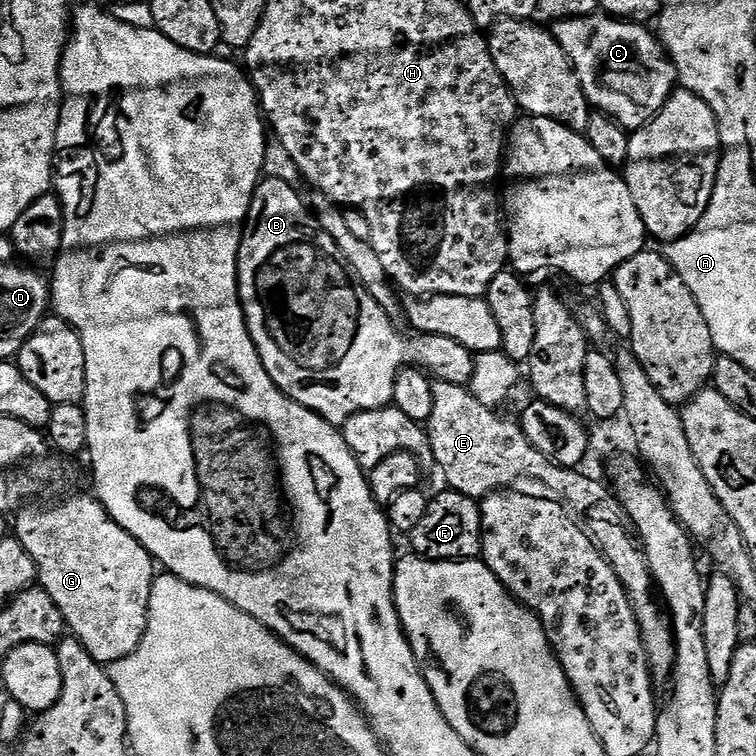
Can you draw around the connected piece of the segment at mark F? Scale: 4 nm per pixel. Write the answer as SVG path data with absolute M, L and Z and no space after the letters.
M443 490L431 497L426 518L410 533L411 551L426 560L474 560L481 555L484 527L480 521L480 504L471 496Z

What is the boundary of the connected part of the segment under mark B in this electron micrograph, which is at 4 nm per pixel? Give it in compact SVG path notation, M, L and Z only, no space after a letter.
M261 179L256 192L252 196L252 205L248 211L248 217L244 220L244 227L240 234L240 253L236 259L236 282L240 290L240 305L244 307L244 320L248 323L248 333L254 342L254 346L260 355L262 366L266 374L274 382L274 386L283 396L288 396L294 402L298 402L302 407L309 408L314 414L318 414L327 424L342 426L348 419L359 412L373 412L379 408L387 408L392 404L394 394L394 382L402 369L415 366L428 373L429 377L448 382L450 384L471 385L474 374L474 356L468 351L466 346L454 342L452 338L442 338L441 336L424 336L416 338L420 340L406 340L396 333L397 325L370 298L370 294L356 281L356 277L348 271L347 264L339 257L338 246L330 237L326 236L320 225L316 223L309 205L304 204L304 200L287 184L284 180Z

